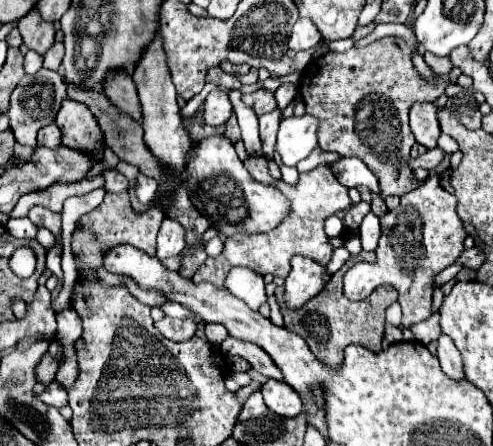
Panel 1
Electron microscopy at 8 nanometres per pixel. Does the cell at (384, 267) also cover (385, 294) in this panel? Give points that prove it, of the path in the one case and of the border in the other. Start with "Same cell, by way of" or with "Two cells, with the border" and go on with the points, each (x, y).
Two cells, with the border (346, 295), (351, 300), (364, 300), (368, 298), (368, 295), (376, 287), (382, 284), (390, 284), (398, 292), (399, 297), (397, 301)

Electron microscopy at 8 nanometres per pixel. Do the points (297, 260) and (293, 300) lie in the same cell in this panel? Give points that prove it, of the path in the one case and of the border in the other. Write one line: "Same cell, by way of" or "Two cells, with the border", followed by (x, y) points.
Same cell, by way of (301, 280)

